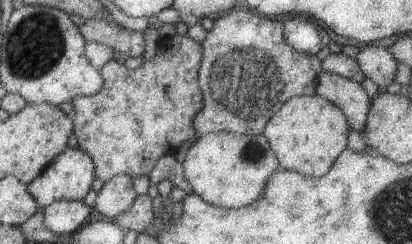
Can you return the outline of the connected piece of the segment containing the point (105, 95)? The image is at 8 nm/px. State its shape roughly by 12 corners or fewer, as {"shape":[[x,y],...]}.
{"shape":[[199,42],[134,70],[110,59],[75,96],[96,178],[148,174],[194,136]]}

